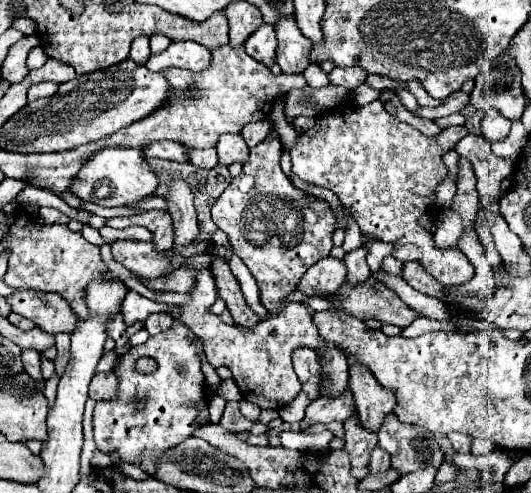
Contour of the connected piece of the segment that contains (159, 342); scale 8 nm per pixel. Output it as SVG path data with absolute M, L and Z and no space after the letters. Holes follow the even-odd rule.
M175 322L175 326L171 330L161 332L157 336L151 336L145 344L135 346L135 348L131 348L131 352L121 356L121 362L115 368L115 374L119 376L119 398L113 400L113 402L97 402L95 412L93 412L95 442L97 442L97 448L101 452L115 452L127 462L137 462L139 460L145 470L155 470L155 458L163 450L183 442L185 438L191 436L191 432L195 428L199 428L195 424L195 418L199 414L197 402L205 400L205 394L203 394L205 392L205 378L203 378L201 362L199 362L199 356L197 356L197 346L187 340L187 332L189 332L189 328L185 324ZM143 356L149 356L157 362L155 372L143 374L135 368L137 360L143 358ZM137 398L145 398L145 410L135 408L133 402Z

